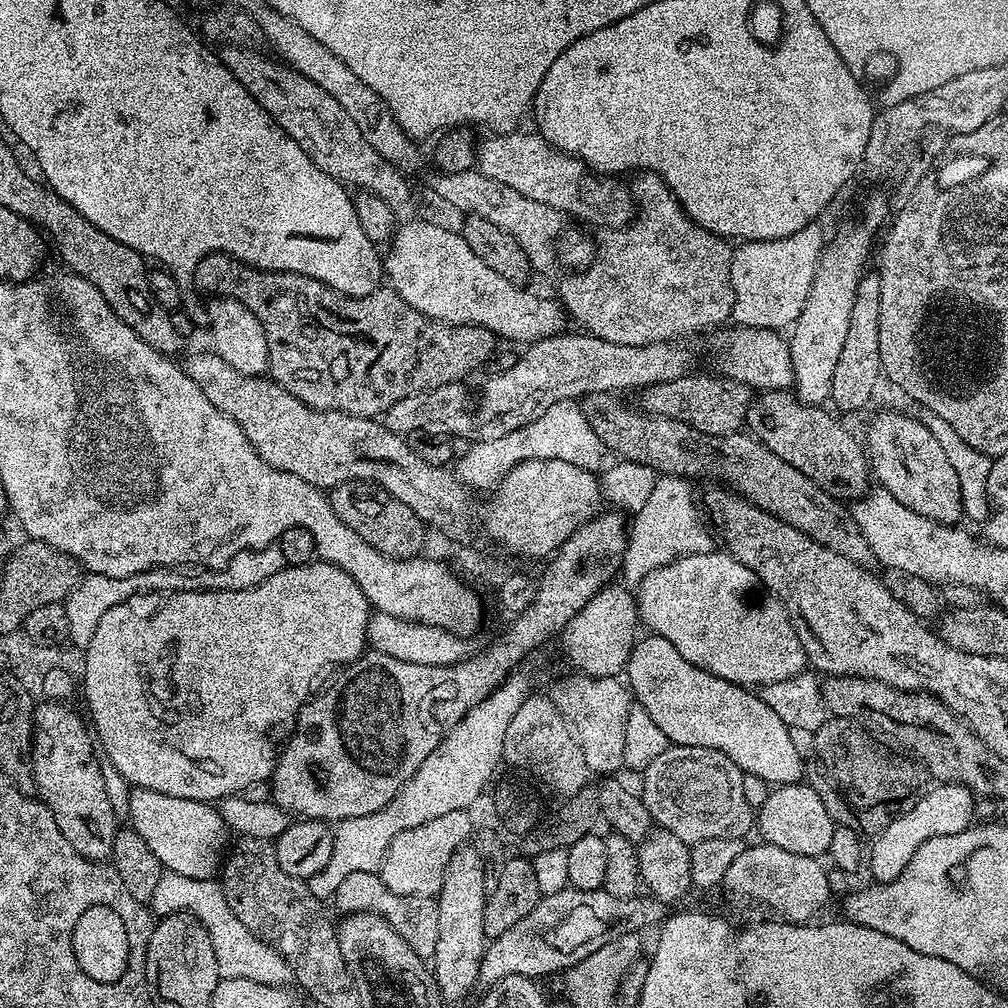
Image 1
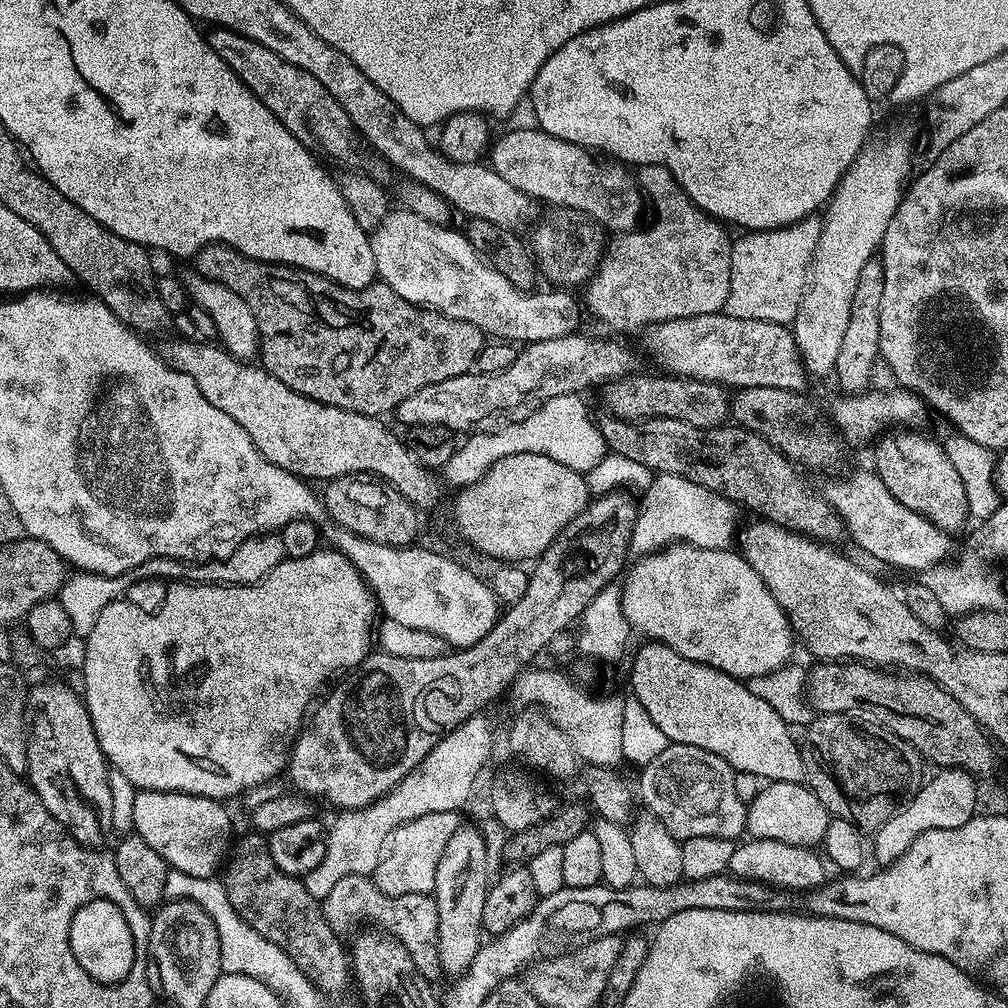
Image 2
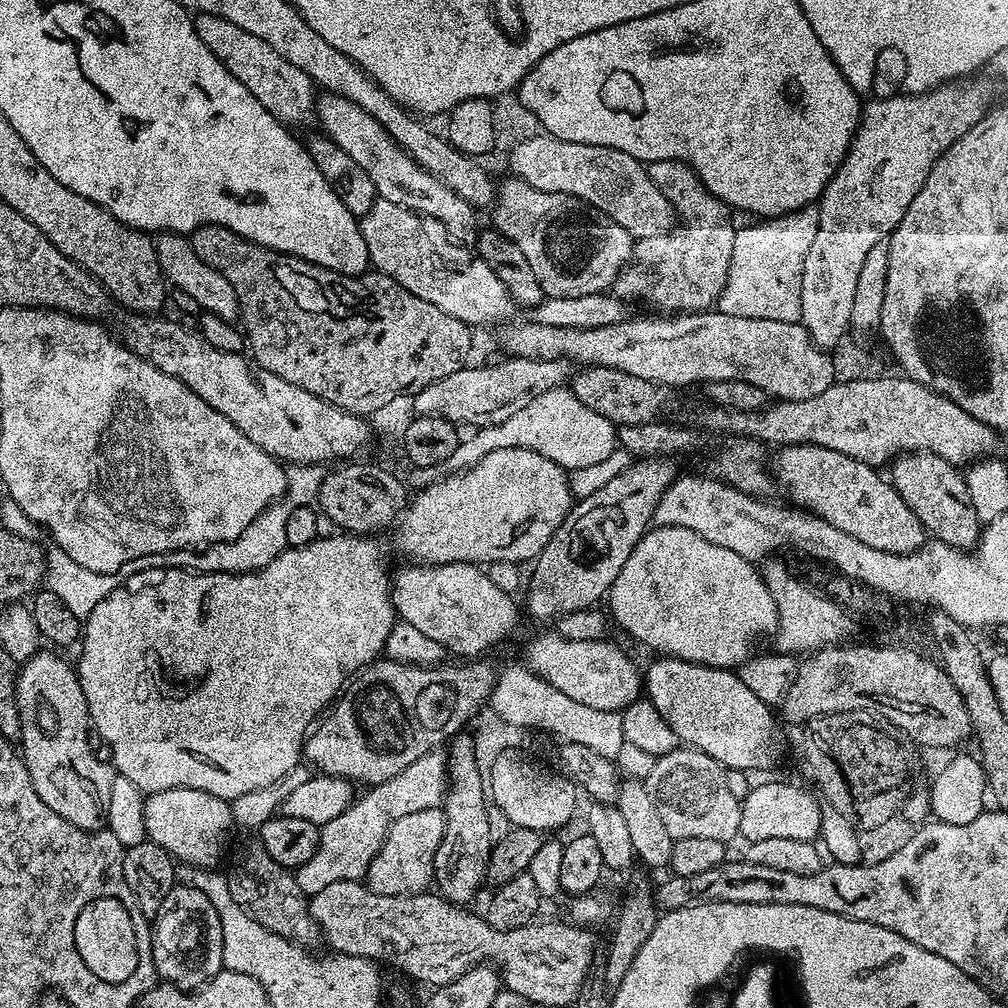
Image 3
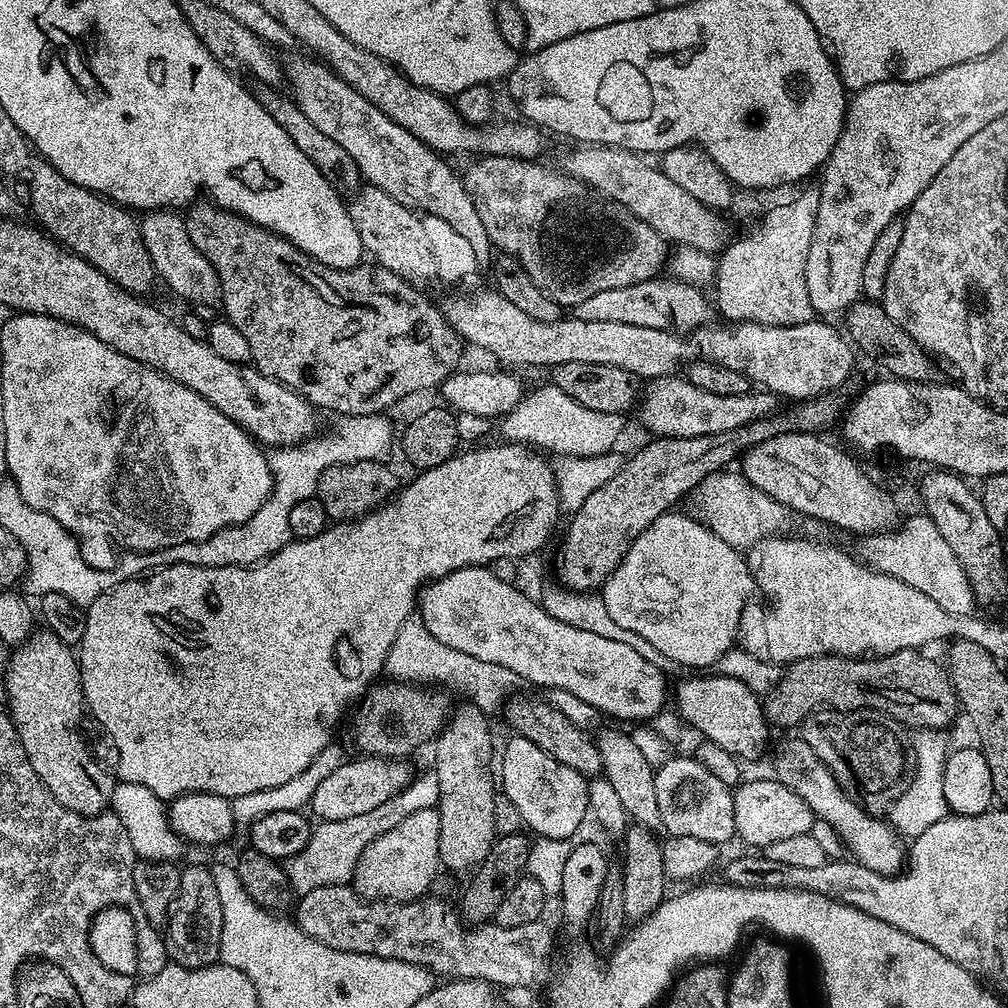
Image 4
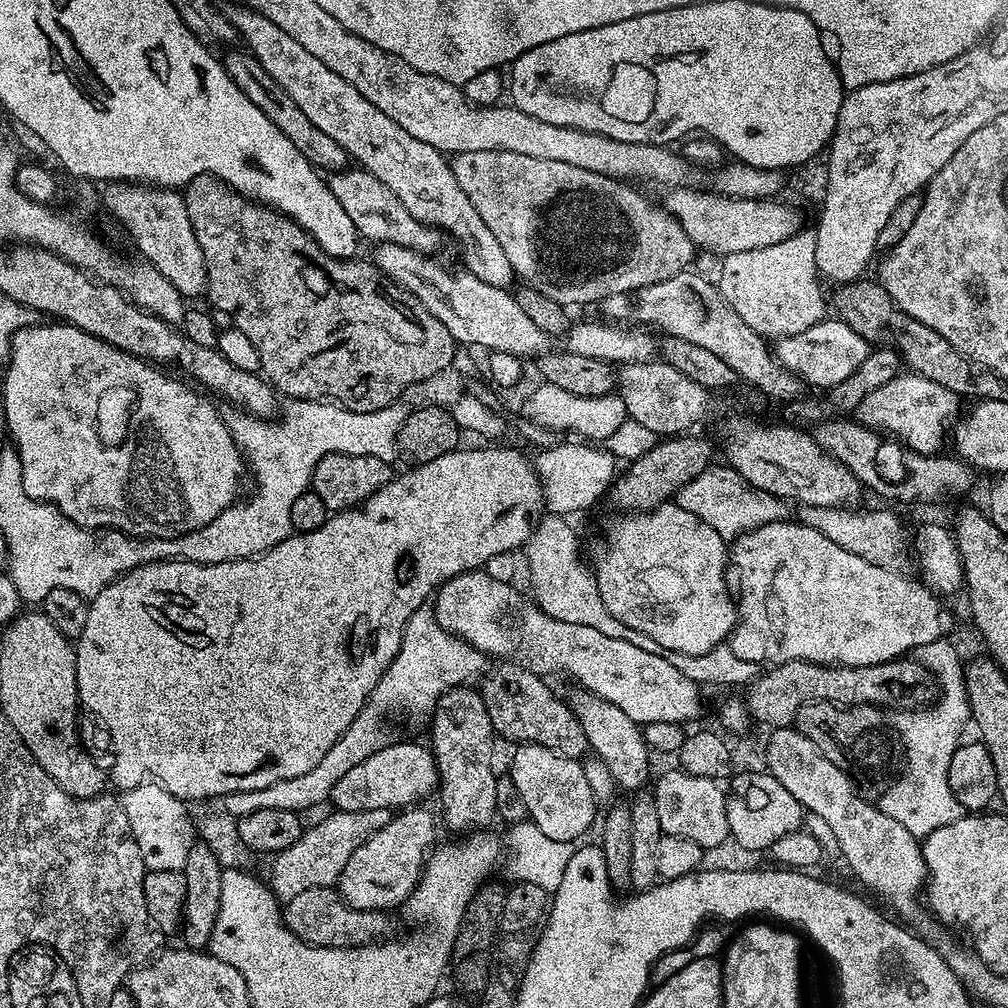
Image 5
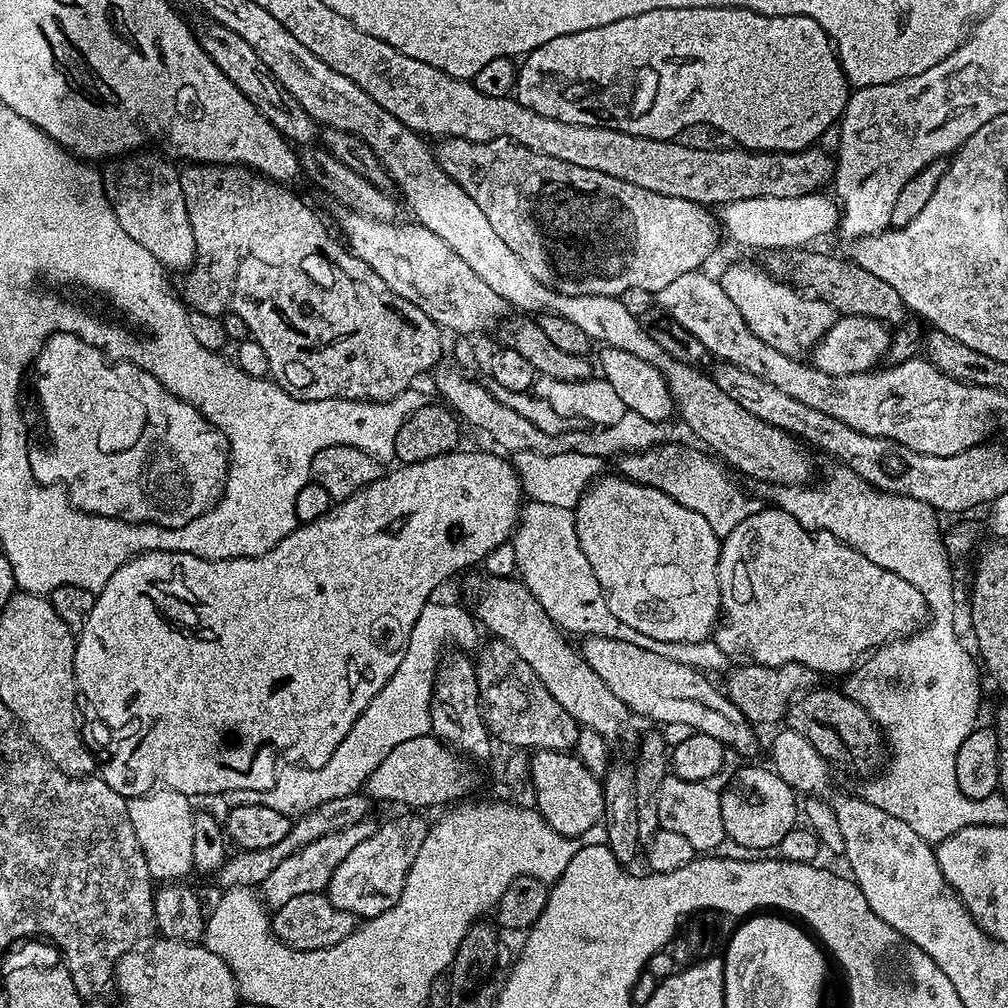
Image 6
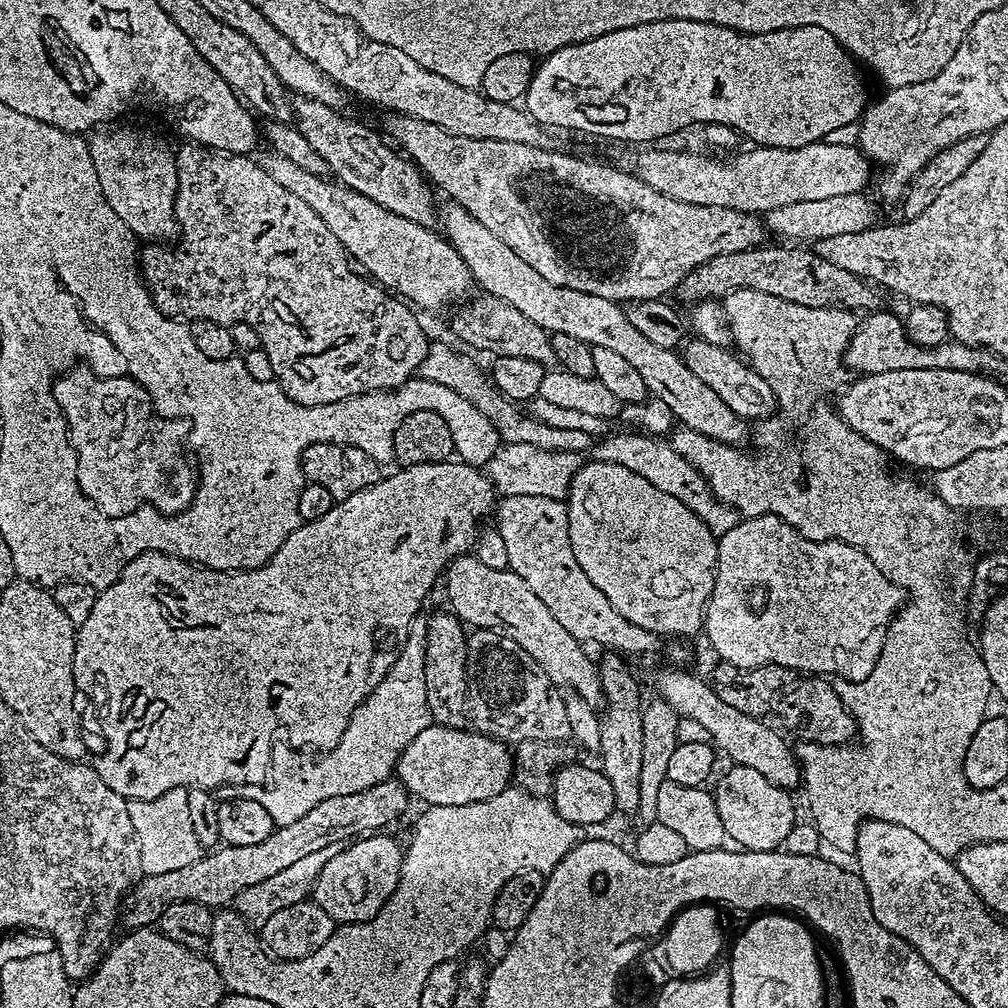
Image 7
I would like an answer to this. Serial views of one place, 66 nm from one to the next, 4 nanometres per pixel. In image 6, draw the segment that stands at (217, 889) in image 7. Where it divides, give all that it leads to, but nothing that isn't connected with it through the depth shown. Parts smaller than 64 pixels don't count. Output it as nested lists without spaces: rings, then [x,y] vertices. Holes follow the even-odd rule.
[[[353,794],[327,800],[319,808],[313,808],[312,811],[305,812],[303,816],[299,817],[293,823],[290,834],[286,834],[286,838],[282,838],[282,842],[278,842],[278,846],[270,846],[266,850],[254,850],[253,852],[240,850],[235,853],[237,856],[229,855],[224,861],[224,867],[218,873],[218,879],[224,883],[225,889],[255,889],[257,886],[263,885],[266,878],[270,878],[271,872],[280,862],[290,858],[290,854],[294,854],[302,846],[306,846],[326,834],[337,832],[346,826],[354,826],[358,822],[369,819],[368,804],[370,805],[369,797],[364,794]]]

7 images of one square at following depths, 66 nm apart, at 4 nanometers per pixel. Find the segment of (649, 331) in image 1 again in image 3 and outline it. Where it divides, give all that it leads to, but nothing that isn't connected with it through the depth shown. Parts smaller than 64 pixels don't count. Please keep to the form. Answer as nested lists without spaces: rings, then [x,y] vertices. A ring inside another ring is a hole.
[[[654,160],[647,165],[647,169],[654,186],[658,186],[672,204],[678,223],[668,232],[635,241],[634,259],[617,276],[614,285],[615,295],[628,302],[636,299],[645,300],[646,303],[661,308],[660,312],[664,314],[687,314],[711,309],[719,301],[726,286],[730,254],[734,254],[737,225],[732,224],[731,218],[728,217],[730,212],[726,205],[706,190],[706,186],[689,164],[684,164],[681,160]]]

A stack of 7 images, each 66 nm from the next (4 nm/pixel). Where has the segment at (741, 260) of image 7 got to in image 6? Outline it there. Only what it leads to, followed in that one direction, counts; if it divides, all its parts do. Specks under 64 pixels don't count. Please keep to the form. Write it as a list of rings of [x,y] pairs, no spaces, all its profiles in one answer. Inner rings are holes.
[[[772,250],[767,253],[766,268],[771,275],[788,282],[793,288],[803,290],[807,295],[826,302],[840,316],[869,316],[889,326],[899,326],[906,319],[906,309],[898,290],[882,278],[874,278],[870,270],[853,264],[847,258],[839,260],[836,256],[827,256],[824,252],[812,250]]]

